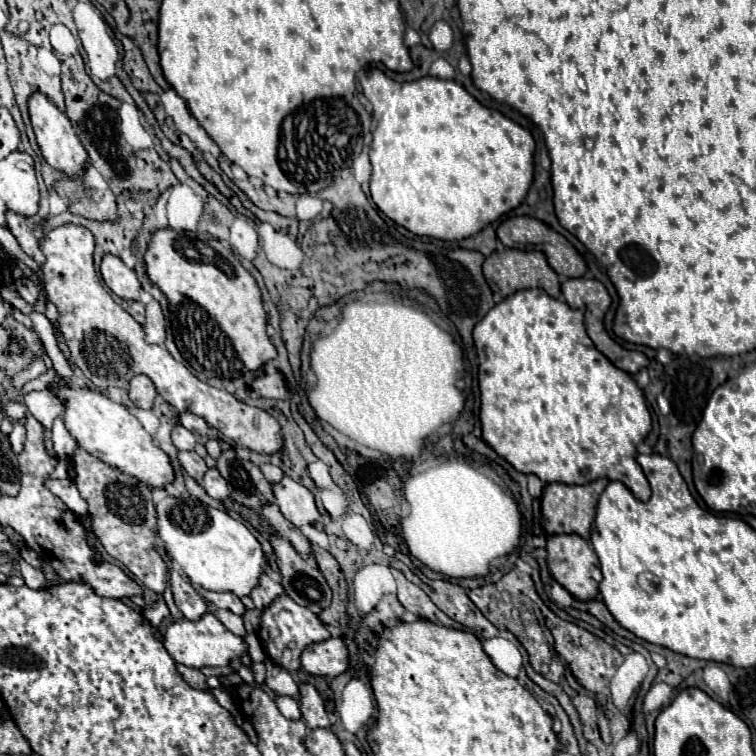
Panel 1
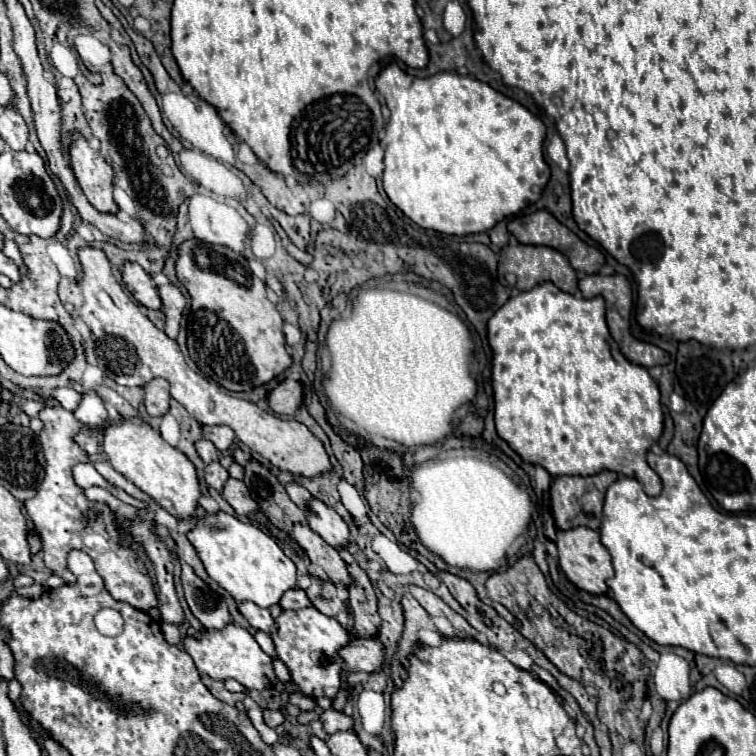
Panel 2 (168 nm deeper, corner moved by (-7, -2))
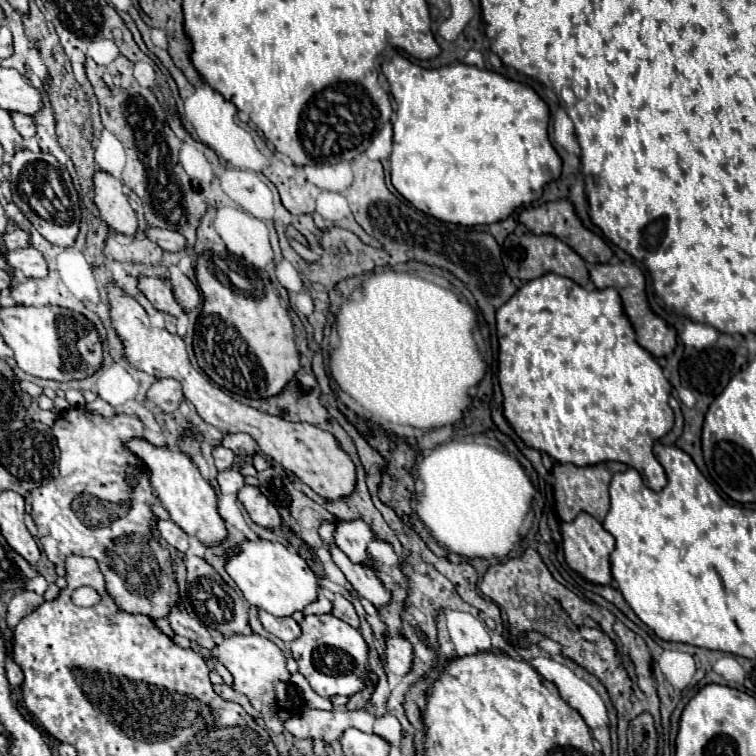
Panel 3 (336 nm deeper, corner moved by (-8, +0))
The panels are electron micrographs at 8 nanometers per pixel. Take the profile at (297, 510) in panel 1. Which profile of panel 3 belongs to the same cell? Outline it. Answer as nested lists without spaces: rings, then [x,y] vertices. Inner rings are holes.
[[[361,519],[337,521],[335,543],[343,553],[347,553],[347,557],[353,563],[361,563],[361,565],[373,569],[373,565],[371,565],[371,561],[367,557],[367,545],[373,539],[375,539],[375,533],[365,521],[361,521]]]

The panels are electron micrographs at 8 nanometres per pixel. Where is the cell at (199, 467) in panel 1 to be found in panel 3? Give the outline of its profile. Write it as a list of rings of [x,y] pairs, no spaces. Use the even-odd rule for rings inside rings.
[[[227,469],[227,471],[221,471],[217,475],[217,481],[219,481],[219,489],[221,493],[233,493],[237,495],[243,487],[245,487],[245,479],[239,471],[235,469]]]

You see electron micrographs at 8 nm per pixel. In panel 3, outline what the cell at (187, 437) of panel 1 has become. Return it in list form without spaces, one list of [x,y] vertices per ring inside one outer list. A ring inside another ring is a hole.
[[[217,447],[213,451],[213,457],[215,457],[215,465],[219,471],[225,471],[225,469],[231,469],[235,465],[235,453],[231,449],[225,449],[225,447]]]

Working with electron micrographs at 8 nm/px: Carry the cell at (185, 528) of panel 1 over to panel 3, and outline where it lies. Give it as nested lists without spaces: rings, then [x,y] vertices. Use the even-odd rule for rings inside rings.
[[[265,539],[245,541],[241,551],[229,559],[225,569],[251,605],[275,617],[291,617],[295,611],[303,611],[307,605],[317,601],[317,589],[321,587],[319,577],[295,551],[287,551],[281,543]]]

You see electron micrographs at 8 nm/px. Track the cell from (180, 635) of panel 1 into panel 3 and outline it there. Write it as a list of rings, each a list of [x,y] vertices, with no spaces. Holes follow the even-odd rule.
[[[231,635],[225,639],[225,645],[217,645],[211,655],[223,663],[229,673],[233,675],[233,689],[243,693],[251,705],[261,713],[267,729],[273,733],[283,733],[283,723],[295,717],[297,707],[289,701],[289,687],[291,687],[291,673],[287,671],[287,655],[269,639],[261,635]]]

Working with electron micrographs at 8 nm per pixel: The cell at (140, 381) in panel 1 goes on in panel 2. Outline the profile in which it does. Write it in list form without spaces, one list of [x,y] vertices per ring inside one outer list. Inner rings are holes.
[[[152,379],[144,385],[144,405],[148,415],[162,417],[168,413],[168,401],[170,401],[170,385],[166,379]]]

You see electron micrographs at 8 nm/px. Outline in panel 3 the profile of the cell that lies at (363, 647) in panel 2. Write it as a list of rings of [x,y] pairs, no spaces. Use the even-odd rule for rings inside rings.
[[[405,637],[387,639],[387,657],[385,669],[393,675],[407,675],[413,665],[413,647]]]

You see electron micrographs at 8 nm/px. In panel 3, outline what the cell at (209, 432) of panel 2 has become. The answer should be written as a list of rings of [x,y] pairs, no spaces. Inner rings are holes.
[[[235,433],[235,435],[227,435],[223,441],[225,447],[229,447],[237,457],[253,457],[257,455],[257,443],[251,435],[247,433]]]

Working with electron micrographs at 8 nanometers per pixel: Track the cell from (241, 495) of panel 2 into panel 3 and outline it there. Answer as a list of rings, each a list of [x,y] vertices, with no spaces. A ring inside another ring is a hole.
[[[245,485],[241,491],[239,491],[239,501],[245,505],[251,521],[259,527],[265,527],[265,529],[279,529],[281,527],[281,515],[279,511],[275,509],[275,505],[259,491],[259,487],[251,487],[251,485]]]

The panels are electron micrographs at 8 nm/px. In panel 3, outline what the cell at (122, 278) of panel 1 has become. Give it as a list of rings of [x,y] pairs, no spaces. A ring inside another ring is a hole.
[[[141,277],[139,279],[139,289],[143,291],[143,295],[163,313],[169,313],[169,315],[175,315],[179,317],[183,311],[181,303],[175,299],[173,295],[173,289],[167,281],[163,279],[157,279],[157,277]]]

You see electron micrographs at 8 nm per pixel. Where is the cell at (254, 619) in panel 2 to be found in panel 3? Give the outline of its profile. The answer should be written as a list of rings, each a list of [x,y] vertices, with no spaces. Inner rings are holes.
[[[259,611],[259,619],[261,619],[263,627],[265,627],[269,633],[277,635],[279,639],[283,639],[283,641],[287,641],[287,643],[291,643],[293,639],[297,639],[297,637],[301,635],[299,623],[297,623],[295,619],[291,619],[291,617],[273,617],[273,615],[267,613],[267,611]]]

